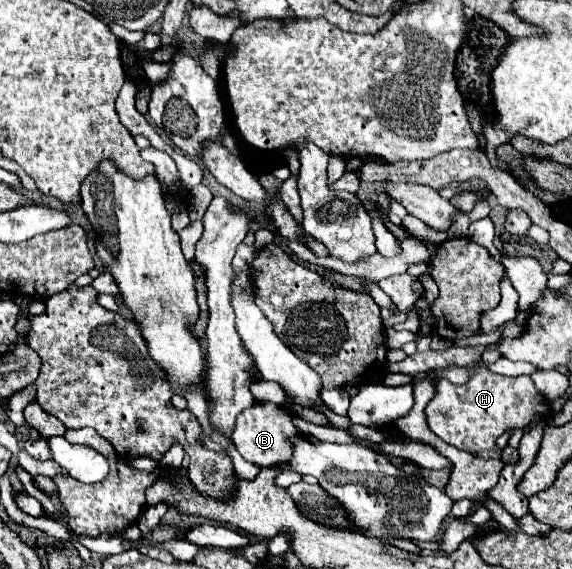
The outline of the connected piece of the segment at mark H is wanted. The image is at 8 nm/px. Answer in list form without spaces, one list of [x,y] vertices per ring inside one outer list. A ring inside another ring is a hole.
[[[487,368],[473,370],[467,384],[453,384],[447,378],[435,380],[435,396],[425,408],[427,424],[443,442],[459,450],[479,454],[495,448],[495,440],[511,428],[527,428],[537,416],[549,416],[551,402],[537,392],[529,376],[499,376]]]

